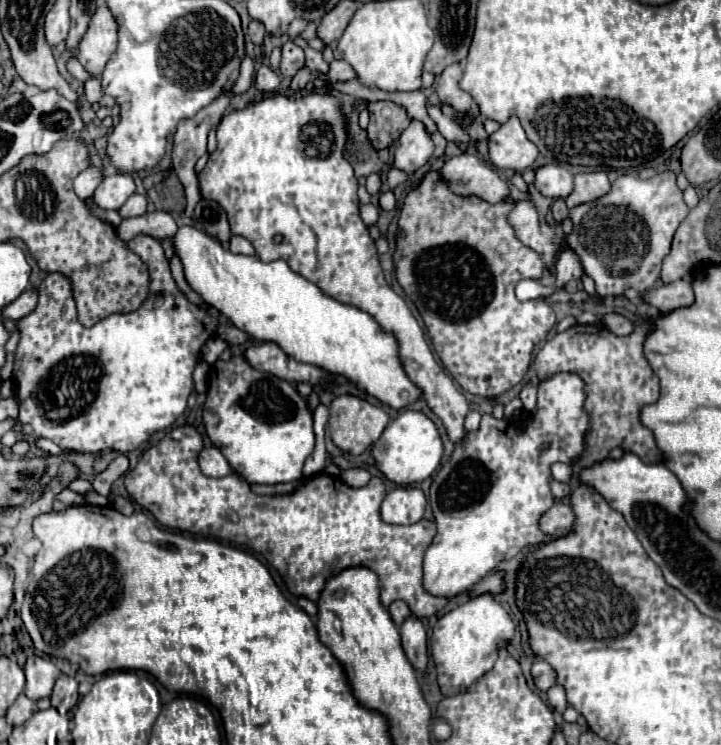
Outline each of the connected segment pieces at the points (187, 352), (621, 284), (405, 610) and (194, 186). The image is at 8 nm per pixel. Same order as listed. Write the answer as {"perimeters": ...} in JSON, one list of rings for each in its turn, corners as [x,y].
{"perimeters":[[[[139,236],[139,256],[149,268],[149,290],[153,290],[139,310],[131,314],[111,314],[93,328],[83,328],[77,322],[71,282],[63,274],[49,274],[37,290],[37,308],[19,320],[21,338],[13,366],[19,420],[29,422],[35,436],[49,438],[69,452],[129,452],[151,434],[169,428],[187,408],[187,398],[193,390],[191,372],[201,356],[201,346],[217,330],[219,312],[215,308],[205,312],[183,296],[171,276],[163,246],[155,238]]],[[[669,170],[649,180],[619,176],[609,194],[573,210],[569,210],[563,200],[553,204],[553,218],[557,222],[565,216],[573,218],[573,234],[567,244],[579,254],[585,274],[595,280],[601,296],[621,296],[627,288],[635,288],[637,292],[653,288],[659,278],[661,260],[669,254],[671,238],[687,214],[689,208],[675,184],[675,174]]],[[[397,600],[397,602],[393,602],[393,604],[389,606],[389,614],[391,614],[391,618],[393,618],[393,622],[395,622],[397,626],[401,626],[407,618],[411,618],[409,606],[407,606],[405,602],[401,602],[401,600]]],[[[227,92],[227,94],[221,94],[221,98],[215,98],[209,106],[201,108],[193,118],[185,118],[177,124],[177,132],[173,136],[173,168],[179,176],[179,180],[183,182],[185,186],[185,192],[187,192],[187,205],[185,209],[185,214],[188,217],[194,218],[195,204],[197,200],[201,198],[199,194],[199,184],[197,184],[197,174],[195,174],[195,164],[197,160],[207,152],[207,134],[211,130],[211,126],[217,126],[223,112],[227,110],[227,106],[231,104],[231,98],[233,94]]]]}

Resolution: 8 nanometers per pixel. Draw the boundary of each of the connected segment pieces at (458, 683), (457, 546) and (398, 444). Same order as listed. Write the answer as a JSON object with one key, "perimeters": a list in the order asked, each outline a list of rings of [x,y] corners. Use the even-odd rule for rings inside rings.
{"perimeters":[[[[491,594],[469,600],[463,606],[441,616],[431,636],[431,656],[437,670],[437,680],[443,696],[455,696],[465,692],[479,676],[493,668],[497,660],[497,648],[505,646],[515,632],[513,620]]],[[[561,372],[539,384],[535,416],[523,420],[495,420],[493,416],[483,416],[481,428],[477,432],[467,432],[463,446],[453,450],[451,460],[433,476],[431,484],[429,502],[433,506],[437,534],[423,560],[423,586],[429,594],[441,598],[463,594],[473,588],[473,584],[479,584],[499,562],[513,558],[525,546],[537,546],[547,540],[537,526],[537,518],[555,502],[547,484],[551,464],[557,460],[571,464],[583,450],[585,432],[589,430],[589,418],[581,408],[583,400],[583,380],[577,374]],[[543,442],[549,442],[551,448],[541,450],[539,446]]],[[[405,410],[399,414],[381,434],[381,438],[373,444],[373,460],[379,472],[395,484],[417,484],[427,480],[439,466],[443,456],[441,436],[435,424],[421,412]]]]}

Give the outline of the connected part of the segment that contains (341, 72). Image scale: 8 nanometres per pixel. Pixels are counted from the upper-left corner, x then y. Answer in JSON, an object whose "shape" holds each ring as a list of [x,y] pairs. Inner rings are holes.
{"shape":[[[333,60],[329,64],[329,78],[331,82],[349,82],[349,80],[357,80],[357,74],[345,60]]]}

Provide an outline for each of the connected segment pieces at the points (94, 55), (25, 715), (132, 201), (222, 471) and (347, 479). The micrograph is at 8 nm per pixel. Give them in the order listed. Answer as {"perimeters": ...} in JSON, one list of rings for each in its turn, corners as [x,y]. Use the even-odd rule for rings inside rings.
{"perimeters":[[[[107,6],[97,8],[89,22],[89,30],[81,38],[75,58],[87,72],[99,76],[117,48],[117,22]]],[[[21,694],[21,696],[15,700],[15,704],[7,710],[5,718],[7,718],[7,722],[9,722],[11,726],[21,726],[21,724],[27,722],[35,712],[37,712],[37,704],[35,704],[33,700],[29,700],[25,694]]],[[[133,194],[119,210],[121,218],[133,218],[133,216],[141,216],[147,212],[147,198],[141,194]]],[[[215,446],[203,448],[201,454],[197,456],[197,460],[199,460],[201,472],[203,472],[205,476],[215,476],[215,478],[219,478],[219,476],[227,476],[227,474],[233,472],[233,468],[231,468],[229,462],[225,460],[225,456],[223,456]]],[[[353,468],[353,470],[341,470],[339,478],[341,478],[347,486],[359,488],[359,486],[365,486],[371,476],[369,476],[369,472],[363,470],[363,468]]]]}

